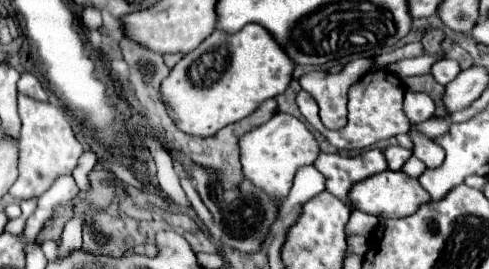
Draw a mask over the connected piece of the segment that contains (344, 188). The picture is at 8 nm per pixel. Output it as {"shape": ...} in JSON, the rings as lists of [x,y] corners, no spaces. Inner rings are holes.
{"shape":[[[370,149],[356,157],[320,153],[314,161],[314,167],[324,175],[326,191],[346,203],[350,209],[354,209],[348,197],[352,185],[386,171],[386,159],[382,155],[382,149]]]}

